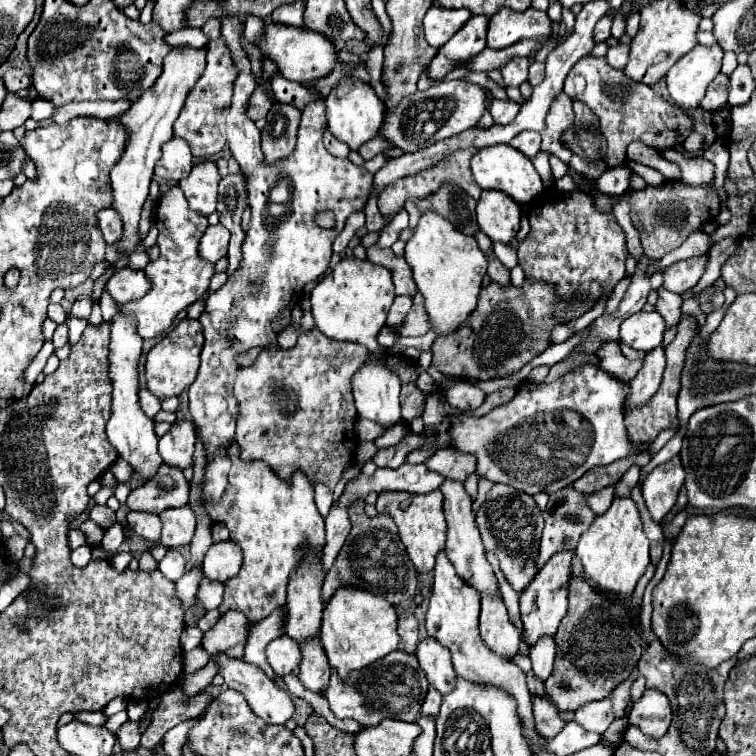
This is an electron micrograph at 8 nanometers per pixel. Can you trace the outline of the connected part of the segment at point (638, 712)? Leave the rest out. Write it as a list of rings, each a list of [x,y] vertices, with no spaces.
[[[646,689],[644,697],[634,703],[628,715],[630,725],[638,727],[644,735],[654,739],[662,737],[668,731],[670,721],[672,721],[670,703],[666,701],[666,695],[654,689]]]

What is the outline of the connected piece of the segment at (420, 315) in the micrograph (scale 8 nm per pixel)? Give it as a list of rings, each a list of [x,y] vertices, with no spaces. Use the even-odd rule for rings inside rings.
[[[416,293],[414,295],[414,305],[408,311],[406,319],[402,321],[402,325],[398,329],[394,329],[400,337],[404,335],[426,335],[430,331],[430,321],[428,321],[428,313],[424,309],[424,301],[422,295]]]

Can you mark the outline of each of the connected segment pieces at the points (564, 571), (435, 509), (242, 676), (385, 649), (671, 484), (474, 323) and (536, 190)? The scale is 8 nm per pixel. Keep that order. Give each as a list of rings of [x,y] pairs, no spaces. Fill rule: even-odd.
[[[574,551],[556,553],[554,557],[550,557],[550,561],[538,571],[536,579],[520,595],[522,623],[524,623],[524,629],[526,629],[526,641],[530,645],[534,645],[544,635],[554,637],[562,617],[568,611],[568,581],[570,581],[570,575],[572,575],[572,557],[574,557]]]
[[[436,489],[426,495],[414,495],[414,493],[400,493],[400,491],[382,491],[376,501],[378,513],[388,513],[396,527],[402,543],[406,545],[406,551],[416,567],[418,573],[428,573],[436,565],[436,555],[444,551],[446,541],[446,521],[442,513],[442,493]],[[402,503],[408,503],[408,507],[402,507]]]
[[[216,655],[212,657],[218,665],[220,665],[220,675],[226,679],[226,685],[238,693],[242,693],[250,705],[250,709],[262,717],[266,723],[272,723],[272,725],[284,725],[288,719],[292,719],[294,715],[294,703],[292,703],[292,697],[278,685],[274,683],[272,679],[268,679],[262,669],[258,669],[256,665],[250,665],[242,659],[232,659],[228,655]]]
[[[352,587],[338,589],[336,595],[324,607],[320,629],[320,643],[330,659],[330,667],[340,677],[348,677],[350,671],[364,669],[366,665],[396,651],[400,645],[396,625],[398,625],[396,609],[384,597]]]
[[[680,455],[672,457],[668,463],[658,465],[642,485],[642,495],[646,509],[654,523],[660,523],[668,511],[676,505],[676,497],[684,485],[684,469]]]
[[[526,279],[522,287],[500,287],[490,283],[480,291],[478,307],[452,335],[436,337],[432,365],[444,375],[488,381],[520,371],[526,363],[550,347],[550,331],[558,325],[552,317],[556,305],[554,289]]]
[[[494,145],[494,147],[484,147],[480,149],[474,157],[472,157],[472,173],[476,183],[482,189],[494,189],[494,191],[502,191],[508,197],[512,197],[518,205],[528,205],[530,201],[534,201],[542,191],[542,181],[538,171],[534,169],[532,161],[518,153],[512,145]]]

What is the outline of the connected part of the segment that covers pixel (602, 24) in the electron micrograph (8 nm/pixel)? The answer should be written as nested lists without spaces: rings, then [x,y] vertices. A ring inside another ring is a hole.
[[[610,15],[602,17],[602,19],[598,21],[598,25],[596,25],[596,31],[594,31],[594,41],[596,41],[596,43],[602,43],[602,41],[606,41],[606,39],[610,37],[610,27],[612,27]]]

